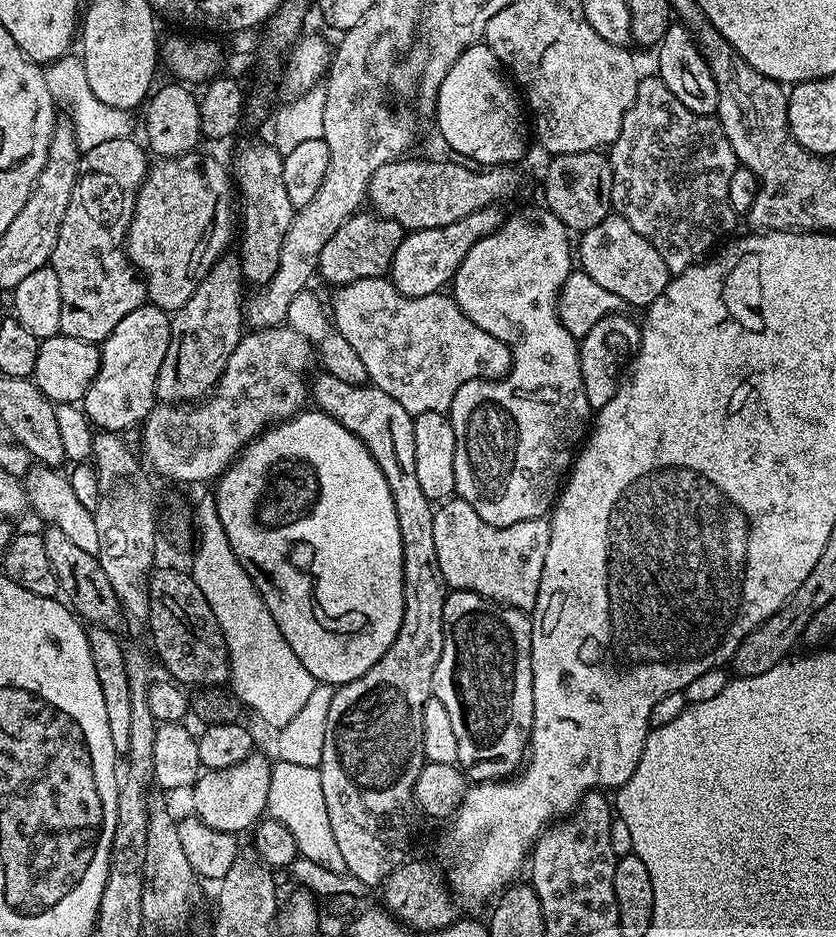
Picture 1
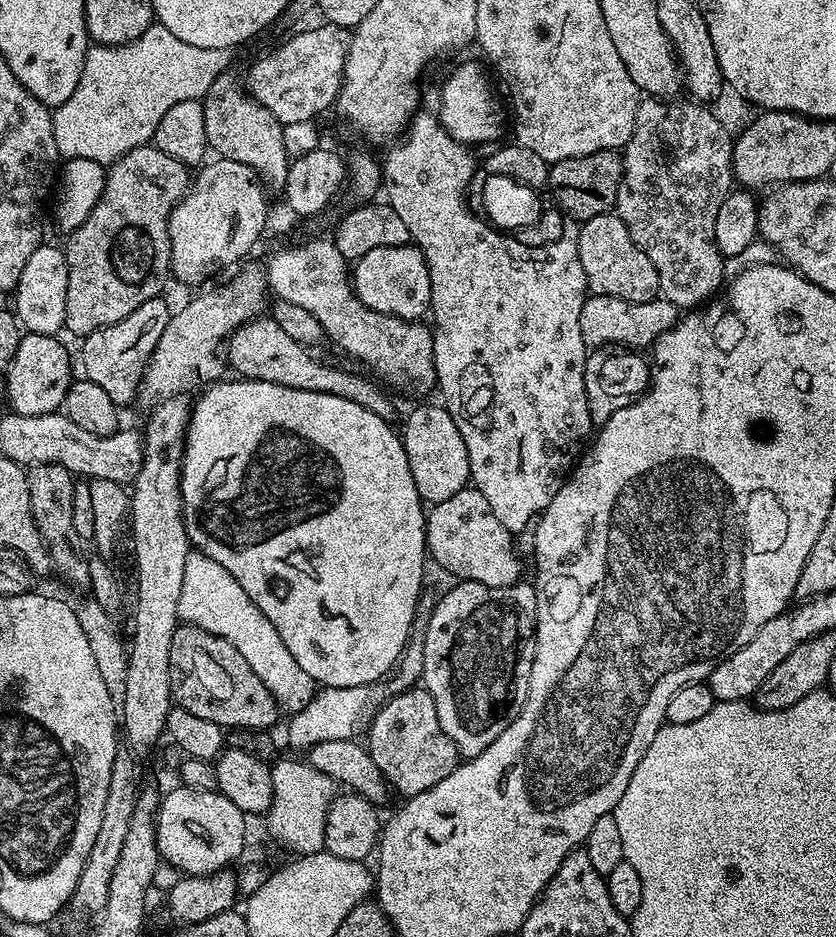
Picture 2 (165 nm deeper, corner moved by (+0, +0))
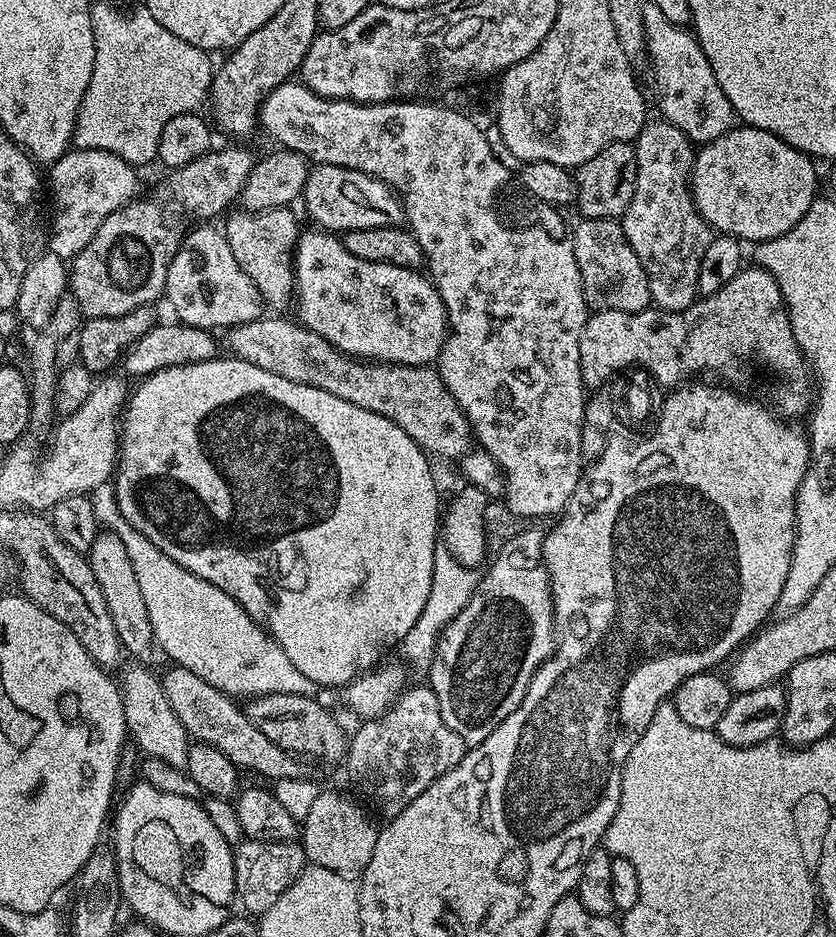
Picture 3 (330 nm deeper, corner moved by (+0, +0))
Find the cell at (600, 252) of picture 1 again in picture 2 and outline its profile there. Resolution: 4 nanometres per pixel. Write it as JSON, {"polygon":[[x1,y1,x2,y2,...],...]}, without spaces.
{"polygon":[[603,212,580,224,578,258,591,295,622,298,626,302,650,302,660,296,654,262,638,250,634,238,630,238,630,230,626,230,626,222,612,212]]}

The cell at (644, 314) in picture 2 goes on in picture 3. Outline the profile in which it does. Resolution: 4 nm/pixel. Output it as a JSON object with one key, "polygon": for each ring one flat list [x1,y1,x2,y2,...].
{"polygon":[[741,267,740,272,734,274,734,278,726,282,726,286,722,286,722,290,697,299,696,303,681,312,666,312,655,306,649,306,640,312,592,312,578,342,578,358,585,389,605,387,615,372,620,372,631,364,641,364,664,390,671,390,685,383,691,377,688,376,691,372,713,372,716,376,725,376,732,380,736,372,764,371,766,375,772,376,772,396,780,400,779,411,785,417,798,415,808,400,809,365,794,338,788,308,784,305,778,282,774,282,772,275,764,268,748,267]]}

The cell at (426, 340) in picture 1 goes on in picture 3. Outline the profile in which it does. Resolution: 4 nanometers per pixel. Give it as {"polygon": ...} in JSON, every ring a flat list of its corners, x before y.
{"polygon":[[291,207,267,208,261,212,239,211,233,211,227,217,229,220,222,224,226,242,230,242,230,250,234,254,234,262,238,262,238,266,250,274,265,305,272,307,273,304,276,307,273,309,284,310,280,308,287,304,289,307,294,300,294,249,302,225,296,221]]}

